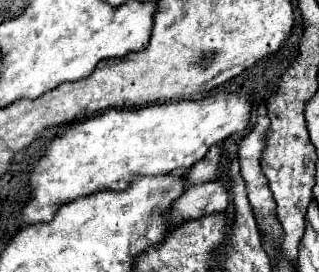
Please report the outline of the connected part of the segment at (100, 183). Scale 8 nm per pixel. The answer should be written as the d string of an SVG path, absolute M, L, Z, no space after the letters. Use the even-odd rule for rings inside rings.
M218 93L200 101L164 103L144 109L110 109L54 137L30 169L30 199L22 209L22 225L48 223L58 207L100 189L122 191L138 175L186 171L206 151L226 137L246 133L250 125L250 95Z

